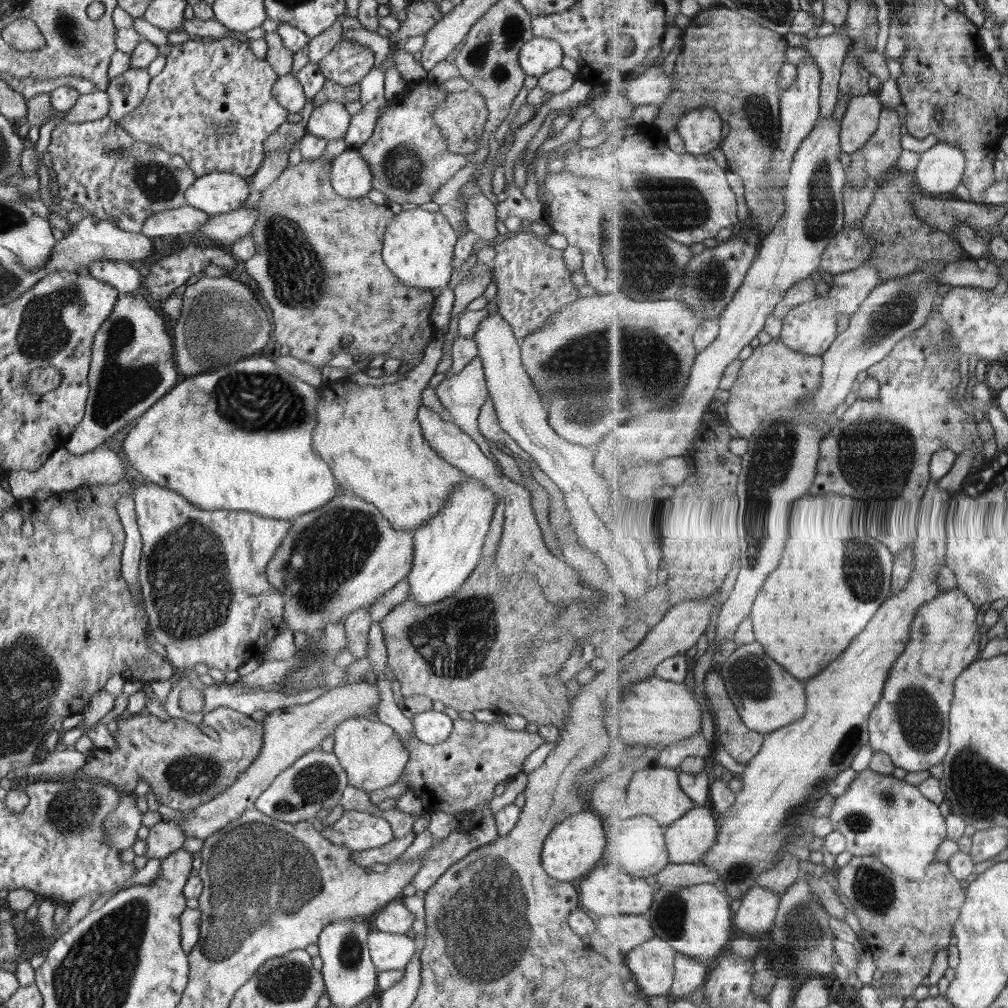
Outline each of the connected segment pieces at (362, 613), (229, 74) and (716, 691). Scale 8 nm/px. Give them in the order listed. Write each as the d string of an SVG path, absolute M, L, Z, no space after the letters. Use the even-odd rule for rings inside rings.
M369 607L359 608L344 619L349 644L347 650L357 660L367 656L368 631L371 624Z
M191 37L186 42L171 45L170 55L167 57L166 64L159 75L151 77L148 91L144 96L140 106L131 112L127 117L117 119L115 121L116 126L124 129L127 133L131 134L132 138L139 140L140 142L147 142L148 144L160 147L162 150L168 151L170 154L179 154L188 163L188 166L193 170L193 173L197 177L204 176L214 172L232 172L238 176L246 179L250 177L260 168L262 161L265 159L266 152L263 149L264 141L274 134L274 131L284 122L287 121L289 112L278 104L278 101L272 97L272 88L274 88L274 82L279 77L276 71L272 68L272 65L266 59L260 59L252 53L249 41L241 42L236 39L230 39L224 37L219 41L208 41L208 43L202 41L199 38ZM225 124L233 124L235 129L233 133L226 135L225 137L219 137L217 130L219 126L225 126Z
M720 665L712 666L705 684L706 692L716 709L721 742L740 762L750 763L760 754L770 734L747 725L731 695Z

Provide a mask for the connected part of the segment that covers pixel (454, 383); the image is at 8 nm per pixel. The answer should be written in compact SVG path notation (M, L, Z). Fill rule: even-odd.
M480 357L474 358L470 361L460 373L445 377L438 386L435 388L436 394L442 403L442 406L450 412L451 417L454 419L453 424L456 424L460 430L470 436L474 442L480 447L480 451L496 465L502 475L504 474L500 462L494 457L490 451L490 444L486 438L480 434L477 426L477 420L481 411L481 406L485 403L489 392L485 380L484 367Z

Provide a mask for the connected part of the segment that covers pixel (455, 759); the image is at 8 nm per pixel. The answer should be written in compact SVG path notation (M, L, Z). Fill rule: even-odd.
M456 719L453 721L453 731L450 736L439 742L437 745L431 745L421 741L413 734L407 740L405 747L409 752L409 759L404 768L404 772L399 781L408 783L408 791L411 791L420 799L424 805L424 812L432 814L436 811L446 812L452 815L466 813L466 820L459 822L459 825L450 832L450 836L437 840L433 846L428 849L426 856L423 857L422 866L413 876L411 884L418 890L427 891L455 862L461 860L490 842L494 842L498 837L497 824L489 805L493 799L494 789L504 781L509 781L523 772L523 762L526 757L536 750L541 744L544 744L544 738L538 733L530 733L524 730L509 730L502 722L483 723L480 721L468 721L465 719Z

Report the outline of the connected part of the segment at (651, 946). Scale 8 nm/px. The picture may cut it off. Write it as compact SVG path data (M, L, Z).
M660 935L637 946L625 956L634 987L647 997L673 993L679 953L675 946Z

